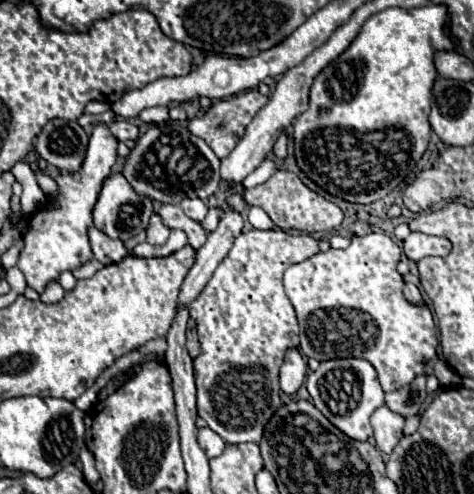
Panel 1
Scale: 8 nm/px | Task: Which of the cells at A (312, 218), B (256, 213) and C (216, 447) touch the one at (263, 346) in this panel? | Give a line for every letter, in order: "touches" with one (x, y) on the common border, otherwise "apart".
A: touches (296, 232)
B: touches (261, 229)
C: touches (217, 434)

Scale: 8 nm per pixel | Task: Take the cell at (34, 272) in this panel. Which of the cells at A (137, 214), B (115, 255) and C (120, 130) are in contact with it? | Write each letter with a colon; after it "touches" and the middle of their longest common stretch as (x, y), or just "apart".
A: touches (96, 198)
B: touches (89, 241)
C: touches (113, 133)

